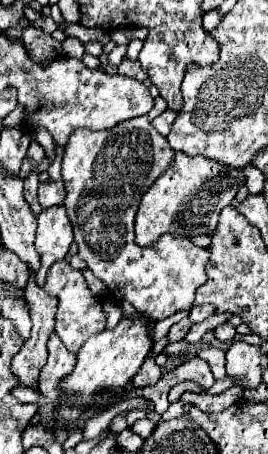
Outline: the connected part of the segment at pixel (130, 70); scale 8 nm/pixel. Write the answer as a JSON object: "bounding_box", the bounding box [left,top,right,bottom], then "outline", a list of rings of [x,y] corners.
{"bounding_box":[118,60,148,82],"outline":[[[122,60],[120,68],[118,68],[118,74],[128,76],[128,78],[136,78],[136,80],[140,80],[140,82],[144,82],[144,80],[148,78],[148,76],[144,74],[140,62],[132,62],[132,60]]]}

